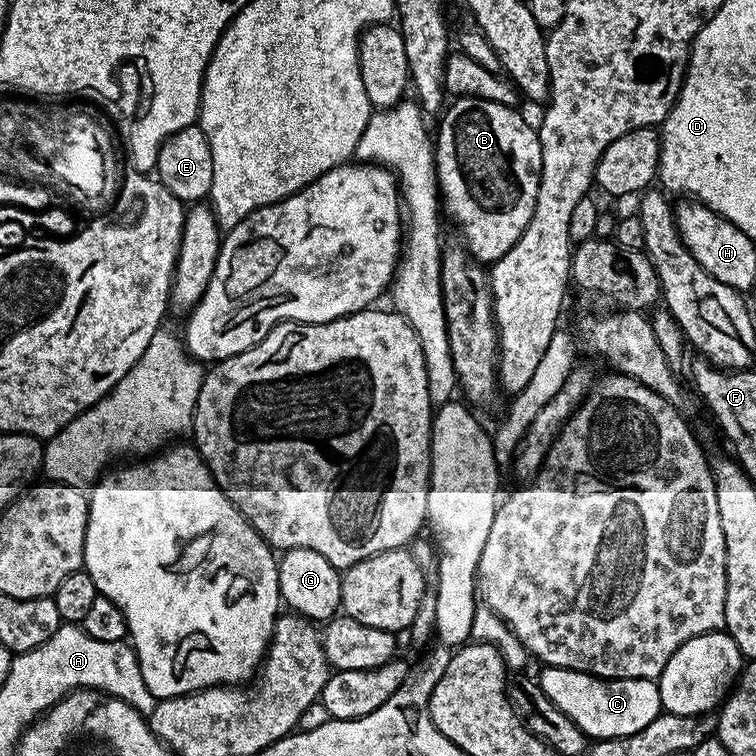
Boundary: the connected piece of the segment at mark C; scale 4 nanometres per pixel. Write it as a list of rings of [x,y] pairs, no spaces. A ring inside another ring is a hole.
[[[544,666],[539,670],[541,672],[540,676],[538,675],[538,683],[540,689],[546,694],[546,698],[550,698],[550,702],[554,702],[554,706],[558,710],[562,710],[562,714],[566,714],[566,718],[573,720],[585,736],[593,741],[638,734],[638,730],[642,730],[642,726],[650,726],[650,722],[654,722],[654,718],[659,716],[662,711],[657,681],[603,680],[601,676],[591,676],[589,672],[579,672],[569,668]]]

